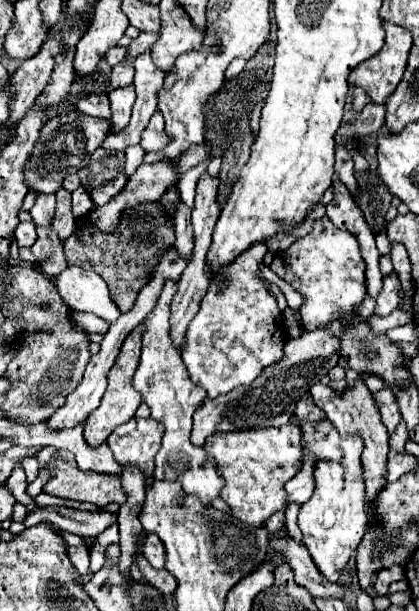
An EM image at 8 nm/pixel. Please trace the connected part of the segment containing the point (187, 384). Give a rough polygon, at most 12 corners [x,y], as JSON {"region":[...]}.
{"region":[[176,284],[144,320],[134,388],[166,428],[154,478],[178,474],[204,506],[226,482],[190,442],[206,392],[168,340]]}

